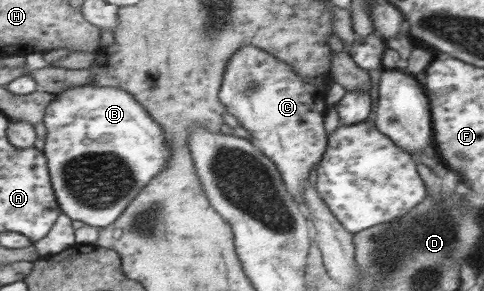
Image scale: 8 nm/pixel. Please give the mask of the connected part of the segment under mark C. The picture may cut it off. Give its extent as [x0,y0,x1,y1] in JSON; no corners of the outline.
[219,45,325,207]

